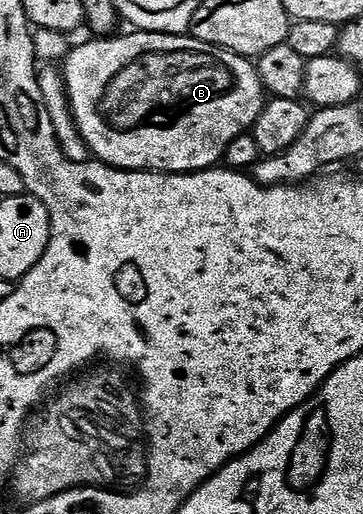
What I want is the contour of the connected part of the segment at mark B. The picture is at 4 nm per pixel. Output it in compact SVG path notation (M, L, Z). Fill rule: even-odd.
M147 32L128 33L132 34L100 36L92 40L96 42L84 42L81 46L73 45L69 49L68 57L62 62L68 106L72 111L73 120L88 146L91 157L105 162L108 166L113 166L116 170L154 170L157 174L192 174L196 170L213 169L223 159L230 140L249 133L255 126L260 113L264 111L266 91L255 65L240 54L224 50L221 46L211 46L191 36Z

